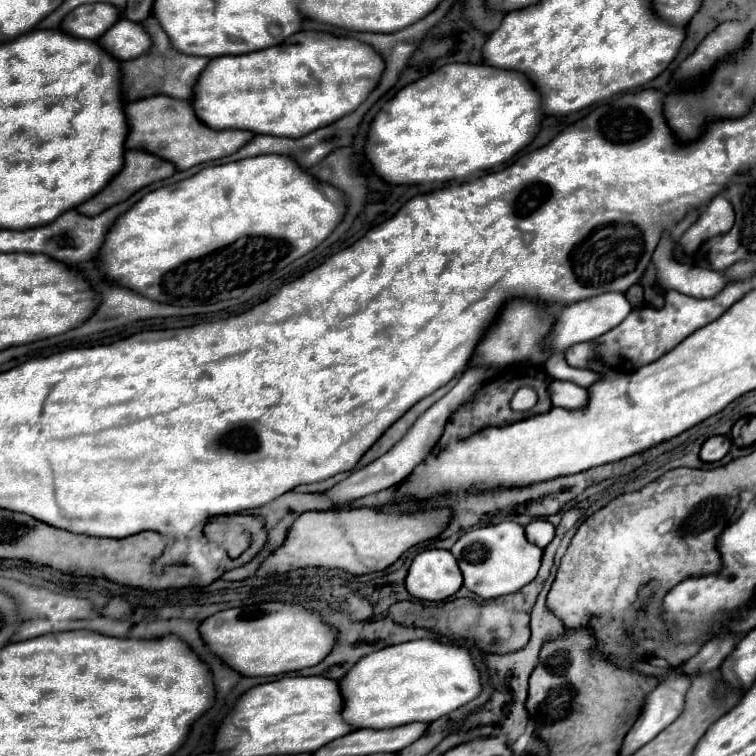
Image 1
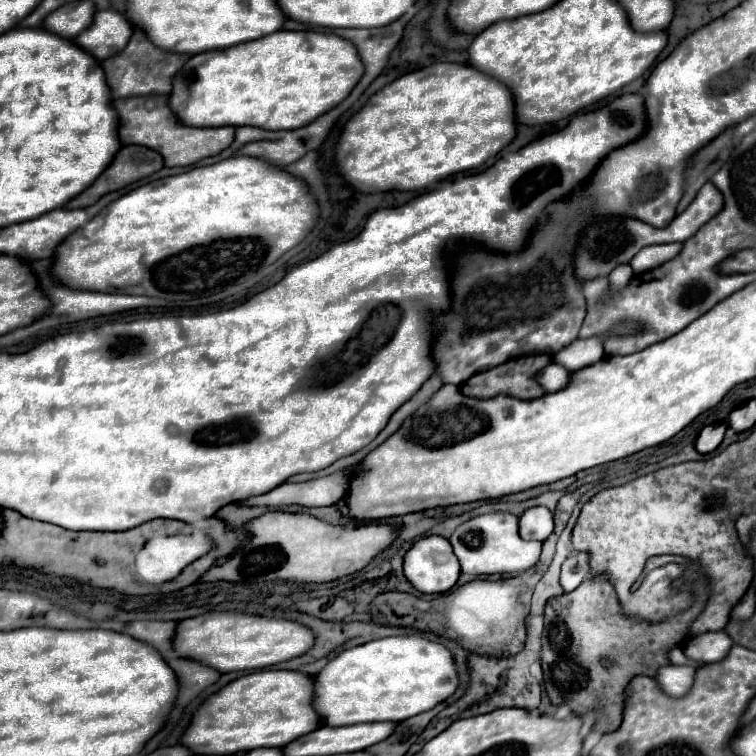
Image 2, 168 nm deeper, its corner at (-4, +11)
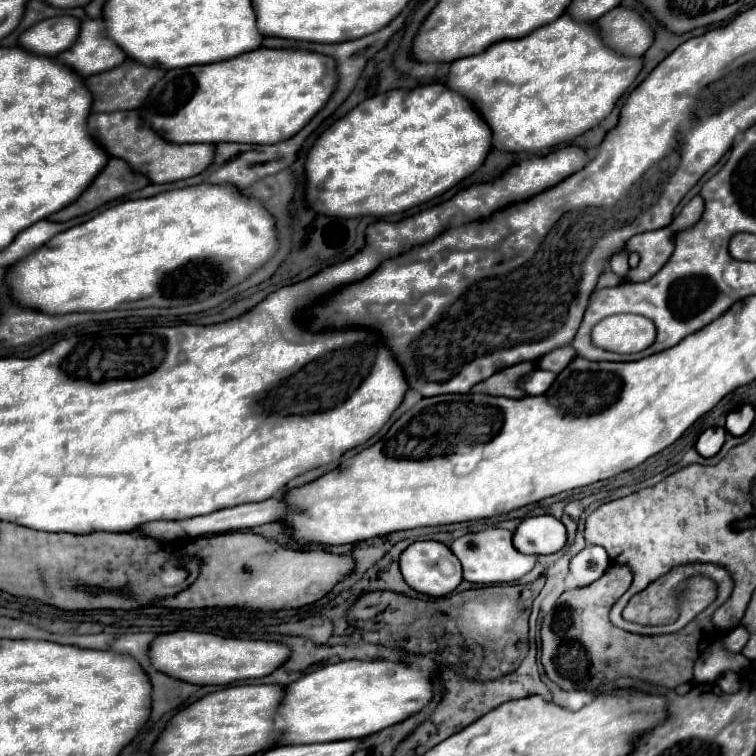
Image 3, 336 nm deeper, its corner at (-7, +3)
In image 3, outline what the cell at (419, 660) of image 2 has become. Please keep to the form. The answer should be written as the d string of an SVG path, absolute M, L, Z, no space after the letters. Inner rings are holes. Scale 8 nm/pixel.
M342 661L320 667L290 683L276 711L276 745L364 739L396 725L432 699L432 683L412 665L392 661Z

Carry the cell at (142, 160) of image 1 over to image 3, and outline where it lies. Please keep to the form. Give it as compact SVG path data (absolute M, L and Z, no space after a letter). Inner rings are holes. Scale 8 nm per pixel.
M108 159L106 167L96 175L96 179L88 185L88 189L68 207L60 209L58 213L50 215L50 221L68 221L78 215L84 215L88 211L98 209L100 205L114 201L126 193L138 191L148 185L148 179L144 175L132 173L128 163L120 159Z

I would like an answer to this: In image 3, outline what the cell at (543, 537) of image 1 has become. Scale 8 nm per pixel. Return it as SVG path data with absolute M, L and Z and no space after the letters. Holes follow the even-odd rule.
M552 515L524 519L514 533L514 547L520 553L546 555L556 553L566 545L566 527Z

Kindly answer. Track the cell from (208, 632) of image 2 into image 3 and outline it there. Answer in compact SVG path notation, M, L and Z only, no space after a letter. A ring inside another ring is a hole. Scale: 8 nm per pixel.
M188 629L160 633L154 637L148 649L150 663L156 671L192 685L230 685L234 681L258 679L278 669L288 659L288 655L290 647L282 643L226 639L214 633L198 633Z

